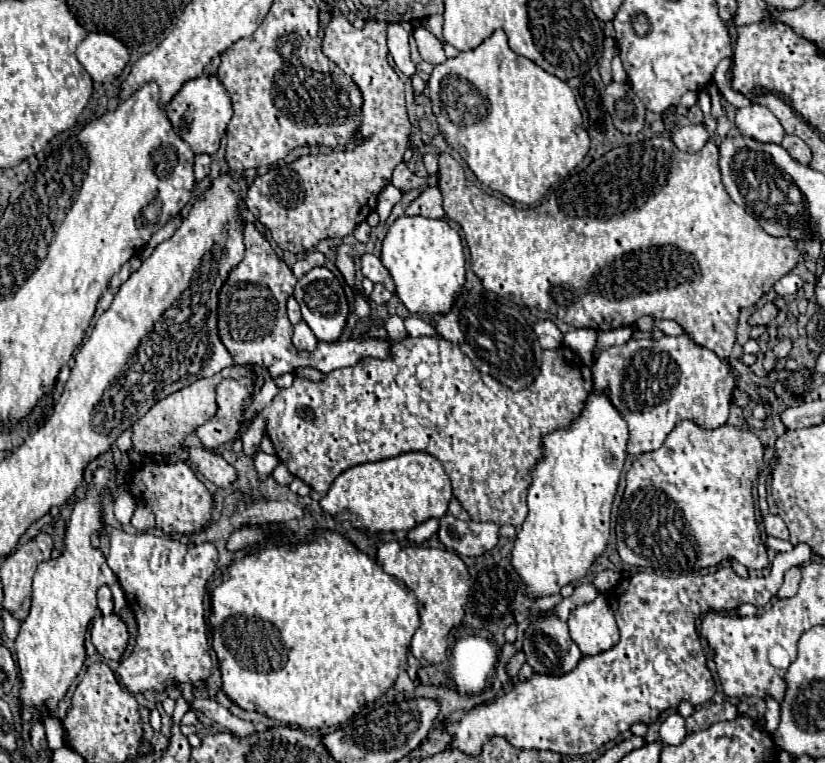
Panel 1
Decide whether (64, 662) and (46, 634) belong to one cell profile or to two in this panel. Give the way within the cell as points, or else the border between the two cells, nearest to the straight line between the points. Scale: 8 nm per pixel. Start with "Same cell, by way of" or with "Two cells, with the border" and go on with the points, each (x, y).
Same cell, by way of (47, 657)

